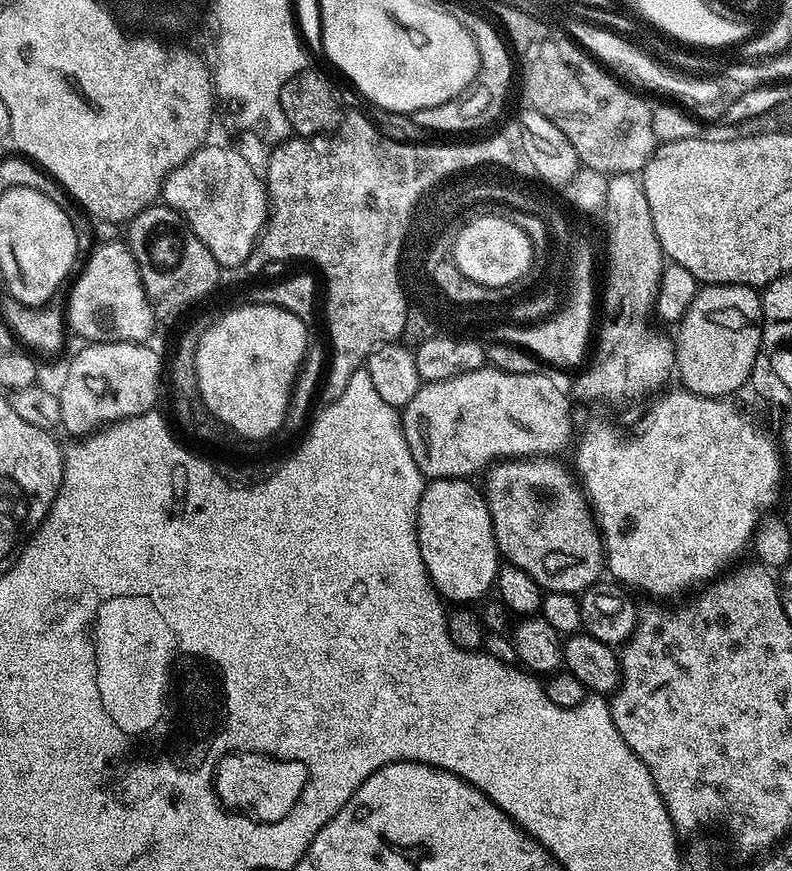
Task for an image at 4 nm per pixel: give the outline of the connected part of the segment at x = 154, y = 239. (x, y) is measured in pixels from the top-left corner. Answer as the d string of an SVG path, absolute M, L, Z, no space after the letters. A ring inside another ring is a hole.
M163 202L142 210L130 221L126 228L126 243L136 259L157 321L178 319L191 304L210 295L222 275L221 266L210 250L192 233L183 217Z

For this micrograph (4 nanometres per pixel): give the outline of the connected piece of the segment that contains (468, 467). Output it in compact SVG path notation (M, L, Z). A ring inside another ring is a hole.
M485 366L470 370L470 374L458 374L458 378L446 378L433 384L421 383L418 394L414 394L414 398L410 398L408 405L402 409L404 437L420 473L429 481L472 478L475 472L483 473L497 462L509 458L552 458L560 454L556 452L567 446L568 439L569 444L573 439L573 401L565 389L564 393L542 372L506 374Z

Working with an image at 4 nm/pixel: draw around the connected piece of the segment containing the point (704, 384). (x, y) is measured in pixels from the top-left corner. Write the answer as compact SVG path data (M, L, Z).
M710 284L701 287L696 301L688 309L688 315L679 321L680 333L674 336L676 350L676 372L687 391L699 396L731 397L740 387L752 379L754 362L758 358L760 339L764 333L764 305L762 296L755 288L746 284Z

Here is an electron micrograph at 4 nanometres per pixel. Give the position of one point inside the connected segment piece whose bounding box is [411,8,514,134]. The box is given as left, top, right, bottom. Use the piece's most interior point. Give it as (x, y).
(496, 70)

